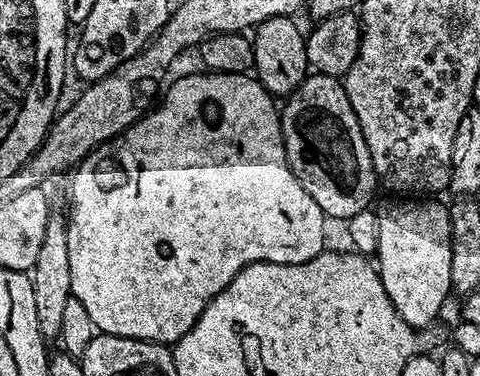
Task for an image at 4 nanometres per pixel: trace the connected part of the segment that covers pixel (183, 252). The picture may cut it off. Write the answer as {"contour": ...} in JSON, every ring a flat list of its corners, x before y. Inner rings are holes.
{"contour":[[208,70,193,72,190,76,181,76,173,85,166,87,163,99,152,110,136,120,131,127,114,140,100,144,95,151,89,153,72,173,73,185,69,188,69,208,67,207,67,255,71,261,72,299,83,302,87,314,91,314,91,322,95,322,98,333,106,336,122,336,136,340,150,340,152,344,172,346,183,338,195,326,195,322,203,314,213,296,219,294,249,264,267,262,268,264,302,264,326,251,325,212,303,190,299,178,285,161,285,143,281,137,281,117,274,97,261,85,261,81,253,74,240,72,211,72],[208,104,217,104,221,113,217,116,217,124,208,124,201,117,201,111]]}

